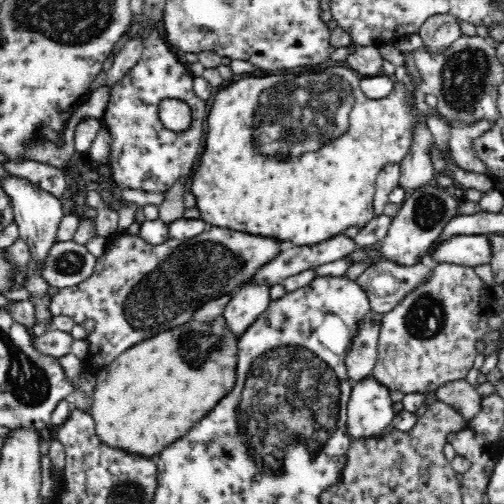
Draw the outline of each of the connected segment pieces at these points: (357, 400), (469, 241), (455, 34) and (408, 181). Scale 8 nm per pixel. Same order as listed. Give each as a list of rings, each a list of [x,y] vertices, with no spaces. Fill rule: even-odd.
[[[372,377],[352,384],[347,402],[348,434],[351,439],[378,437],[396,416],[390,391]]]
[[[455,234],[444,240],[432,254],[434,263],[458,264],[474,268],[492,259],[492,250],[486,234]]]
[[[452,15],[430,16],[419,28],[418,34],[424,42],[423,47],[430,53],[441,53],[450,47],[460,36],[460,19]]]
[[[426,122],[412,126],[412,146],[400,164],[399,186],[410,193],[420,186],[426,186],[434,178],[435,170],[431,163],[431,146],[434,145],[433,134]]]

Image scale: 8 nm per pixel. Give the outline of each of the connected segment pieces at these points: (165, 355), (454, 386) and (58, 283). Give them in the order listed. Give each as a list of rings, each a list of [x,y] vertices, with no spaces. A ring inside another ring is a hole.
[[[223,315],[210,324],[192,319],[186,324],[164,330],[135,344],[106,367],[102,367],[96,372],[97,384],[90,403],[90,414],[100,442],[132,455],[152,458],[184,436],[235,386],[238,338],[239,335],[228,329]]]
[[[454,380],[444,384],[440,389],[436,390],[438,401],[452,404],[452,406],[469,421],[479,413],[481,409],[481,400],[483,398],[477,392],[477,385],[472,386],[468,380]]]
[[[73,240],[55,242],[45,262],[40,264],[40,271],[50,287],[60,290],[87,280],[94,273],[96,262],[86,245]]]

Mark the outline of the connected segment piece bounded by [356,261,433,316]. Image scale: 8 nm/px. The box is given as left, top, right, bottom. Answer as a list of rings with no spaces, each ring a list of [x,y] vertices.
[[[389,261],[371,264],[356,280],[365,292],[373,315],[391,312],[404,296],[429,280],[433,268],[421,262],[413,266],[398,265]]]

